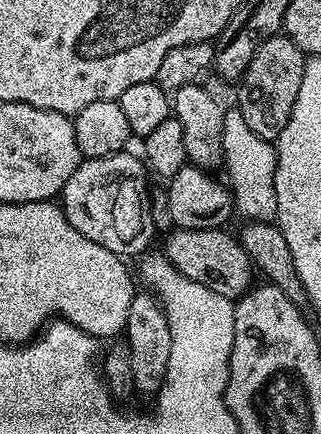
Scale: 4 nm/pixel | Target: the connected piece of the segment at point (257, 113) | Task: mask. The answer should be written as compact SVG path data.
M273 34L267 40L260 41L256 53L250 58L250 66L246 66L238 81L240 93L236 100L240 103L239 116L260 130L276 130L287 124L298 98L298 86L302 86L305 59L305 52L289 36Z

